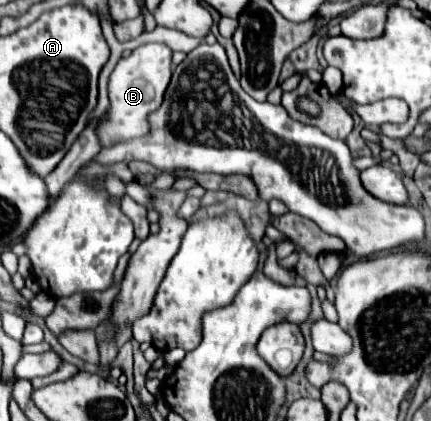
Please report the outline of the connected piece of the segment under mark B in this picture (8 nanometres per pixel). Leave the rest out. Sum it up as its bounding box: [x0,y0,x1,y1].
[97,44,173,148]

